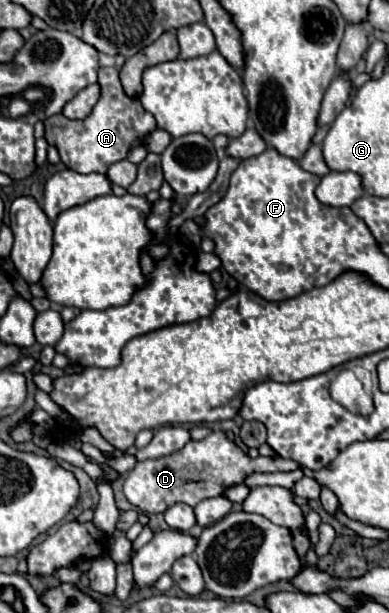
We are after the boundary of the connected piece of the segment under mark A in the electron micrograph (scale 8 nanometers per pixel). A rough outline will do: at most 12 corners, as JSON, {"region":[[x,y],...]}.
{"region":[[99,69],[89,117],[45,119],[47,143],[77,173],[105,173],[157,129]]}

